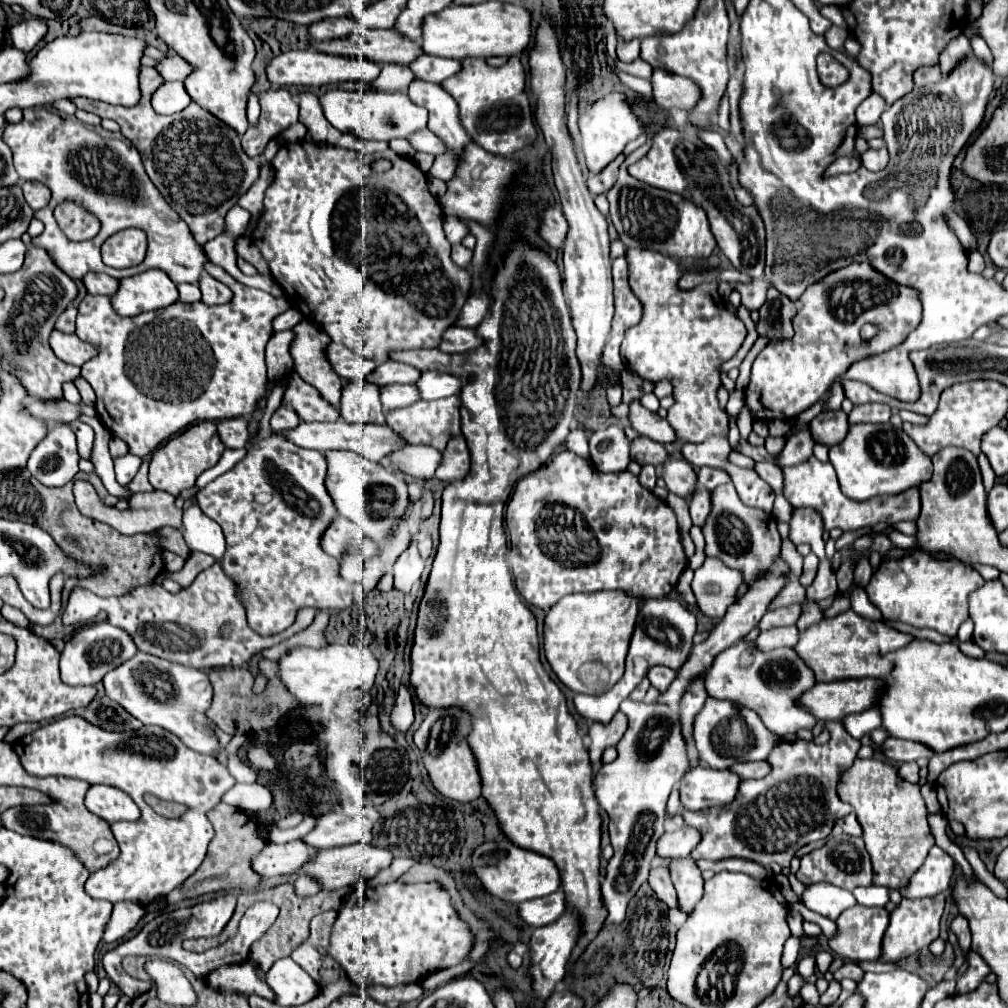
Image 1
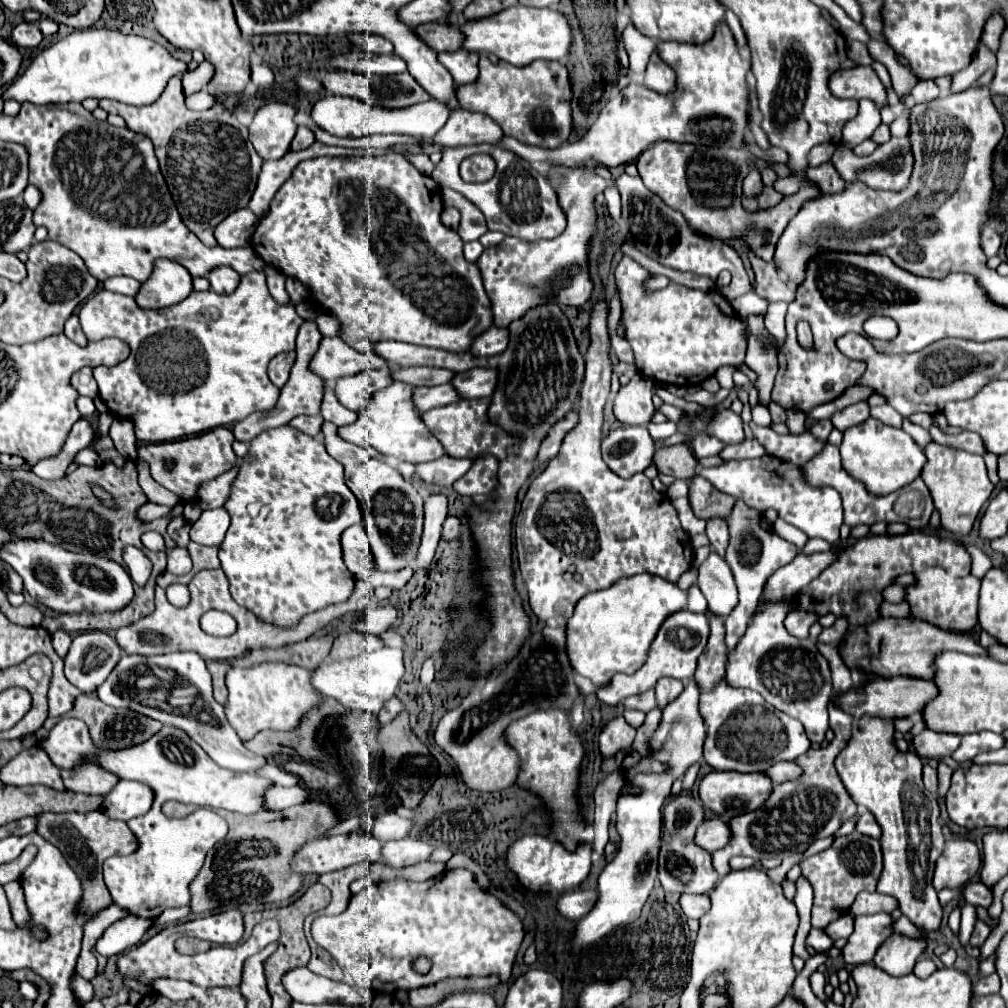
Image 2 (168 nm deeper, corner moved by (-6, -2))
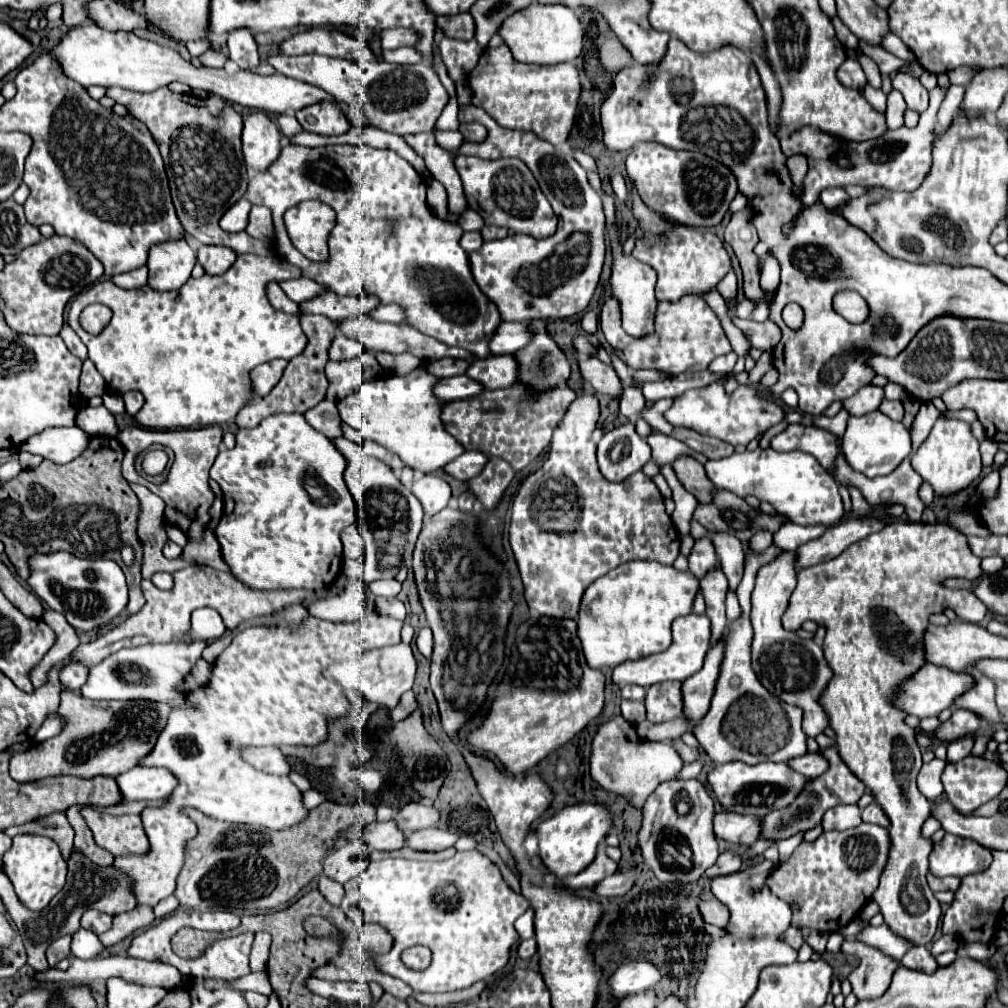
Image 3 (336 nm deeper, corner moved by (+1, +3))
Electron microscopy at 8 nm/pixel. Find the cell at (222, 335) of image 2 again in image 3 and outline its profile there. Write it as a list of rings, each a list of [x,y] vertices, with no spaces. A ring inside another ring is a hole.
[[[239,255],[237,261],[231,265],[231,269],[219,277],[213,277],[213,275],[203,275],[201,279],[189,279],[181,289],[177,291],[165,291],[165,293],[159,293],[159,291],[153,291],[149,287],[139,287],[139,289],[131,289],[131,291],[125,291],[125,289],[119,289],[117,285],[113,285],[109,279],[103,279],[103,281],[97,281],[91,289],[87,289],[85,293],[79,293],[75,297],[75,301],[71,303],[71,309],[69,309],[69,317],[67,317],[67,323],[75,329],[75,333],[81,337],[81,341],[87,345],[89,349],[89,359],[95,363],[97,371],[101,373],[101,377],[105,379],[105,385],[107,385],[107,391],[113,393],[113,395],[125,395],[129,391],[139,391],[143,397],[145,397],[145,403],[143,407],[139,409],[139,413],[135,415],[135,419],[139,421],[139,425],[147,427],[147,429],[191,429],[191,427],[207,427],[207,425],[223,425],[223,423],[229,423],[235,419],[235,415],[239,413],[241,407],[253,403],[253,401],[259,401],[261,397],[255,393],[253,385],[251,385],[251,369],[265,363],[265,361],[271,361],[271,359],[277,359],[277,357],[283,357],[283,359],[293,359],[295,355],[299,355],[303,349],[305,349],[305,343],[307,343],[307,337],[305,333],[301,331],[301,325],[299,325],[299,315],[285,315],[283,311],[277,311],[269,305],[267,297],[265,297],[265,285],[269,281],[285,281],[285,279],[293,279],[293,277],[299,277],[301,271],[297,267],[293,267],[291,263],[287,263],[285,259],[277,257],[277,255]],[[93,303],[101,303],[105,307],[109,307],[113,311],[113,317],[109,321],[109,325],[99,333],[99,335],[93,335],[93,333],[87,333],[81,323],[79,323],[79,315],[81,311],[87,307],[87,305],[93,305]]]

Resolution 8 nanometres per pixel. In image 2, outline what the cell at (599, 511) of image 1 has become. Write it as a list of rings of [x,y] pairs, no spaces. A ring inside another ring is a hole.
[[[602,300],[594,306],[590,318],[590,348],[586,354],[586,376],[582,384],[582,400],[580,400],[580,420],[578,424],[564,436],[560,452],[556,458],[548,462],[544,472],[540,472],[524,500],[522,510],[524,522],[514,528],[516,532],[516,552],[522,578],[528,588],[530,608],[542,620],[572,616],[572,608],[576,602],[596,590],[608,588],[612,582],[624,576],[634,574],[656,574],[666,580],[678,582],[680,574],[690,570],[692,566],[692,542],[690,536],[682,530],[678,514],[670,504],[670,498],[656,492],[652,488],[650,478],[644,474],[636,474],[628,480],[616,476],[600,456],[600,440],[602,440],[602,424],[604,424],[604,404],[610,394],[610,376],[612,376],[612,360],[610,360],[610,338],[608,338],[608,304]]]

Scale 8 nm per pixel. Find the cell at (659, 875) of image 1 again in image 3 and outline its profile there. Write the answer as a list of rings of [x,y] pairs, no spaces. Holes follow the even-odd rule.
[[[713,897],[713,899],[701,899],[699,901],[699,913],[703,917],[705,923],[717,925],[717,927],[725,927],[727,919],[729,919],[729,911]]]

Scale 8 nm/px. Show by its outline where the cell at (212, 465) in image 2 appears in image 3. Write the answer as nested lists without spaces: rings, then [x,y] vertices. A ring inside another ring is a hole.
[[[219,425],[211,427],[201,427],[201,429],[181,429],[181,431],[151,431],[143,427],[127,427],[123,429],[117,439],[125,449],[125,459],[123,459],[123,477],[129,483],[141,483],[149,487],[155,495],[159,495],[167,507],[165,507],[165,521],[181,527],[189,539],[201,539],[201,531],[205,531],[209,523],[209,507],[215,499],[211,487],[209,487],[209,469],[215,463],[221,447],[221,437],[223,429]],[[153,443],[161,443],[175,453],[175,463],[167,475],[167,479],[161,485],[149,483],[143,479],[137,469],[135,469],[135,459],[141,451],[151,447]]]

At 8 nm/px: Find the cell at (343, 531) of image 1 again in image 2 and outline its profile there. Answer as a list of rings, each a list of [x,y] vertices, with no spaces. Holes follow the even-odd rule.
[[[356,524],[342,534],[342,550],[344,550],[344,562],[352,574],[358,578],[368,578],[368,574],[374,568],[372,554],[366,544],[366,532],[364,524]]]

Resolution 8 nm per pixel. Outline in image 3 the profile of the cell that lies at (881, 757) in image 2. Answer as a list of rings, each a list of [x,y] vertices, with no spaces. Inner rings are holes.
[[[895,519],[889,525],[885,525],[881,531],[853,543],[839,557],[821,565],[801,569],[797,573],[797,587],[782,617],[782,626],[790,632],[795,632],[796,625],[799,623],[802,625],[807,619],[827,627],[823,651],[829,667],[833,669],[833,679],[829,681],[825,693],[821,695],[821,705],[825,707],[829,715],[829,725],[835,731],[837,751],[841,759],[853,771],[853,775],[857,775],[857,779],[865,783],[867,791],[875,797],[875,803],[885,811],[887,819],[891,821],[889,863],[881,873],[879,887],[873,893],[873,901],[881,907],[885,923],[893,931],[903,933],[907,939],[915,941],[915,947],[907,951],[907,955],[901,959],[901,965],[923,973],[933,973],[937,969],[937,961],[925,949],[925,943],[933,939],[941,919],[941,905],[927,885],[929,851],[933,847],[933,841],[931,837],[923,837],[921,833],[923,823],[931,817],[929,811],[931,803],[925,799],[925,795],[919,793],[915,783],[917,773],[923,765],[919,745],[915,743],[915,729],[903,723],[905,713],[893,709],[889,699],[893,695],[895,685],[907,679],[909,675],[913,675],[923,665],[923,651],[919,641],[921,641],[921,633],[929,623],[931,613],[941,613],[945,607],[951,607],[965,621],[979,623],[985,617],[987,607],[973,593],[953,591],[941,585],[945,577],[981,573],[979,563],[981,559],[977,559],[969,551],[967,537],[955,531],[953,527],[941,523],[911,523],[911,521]]]

